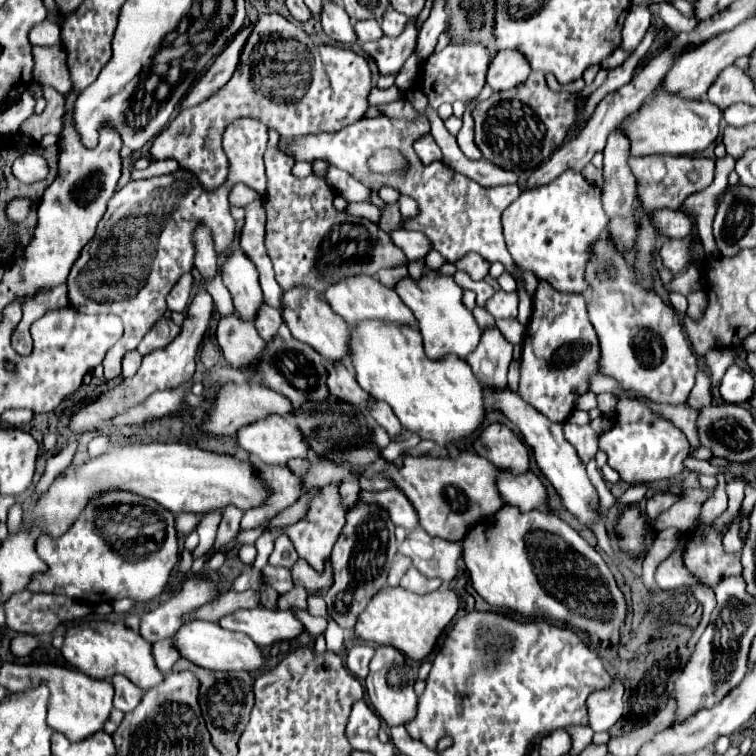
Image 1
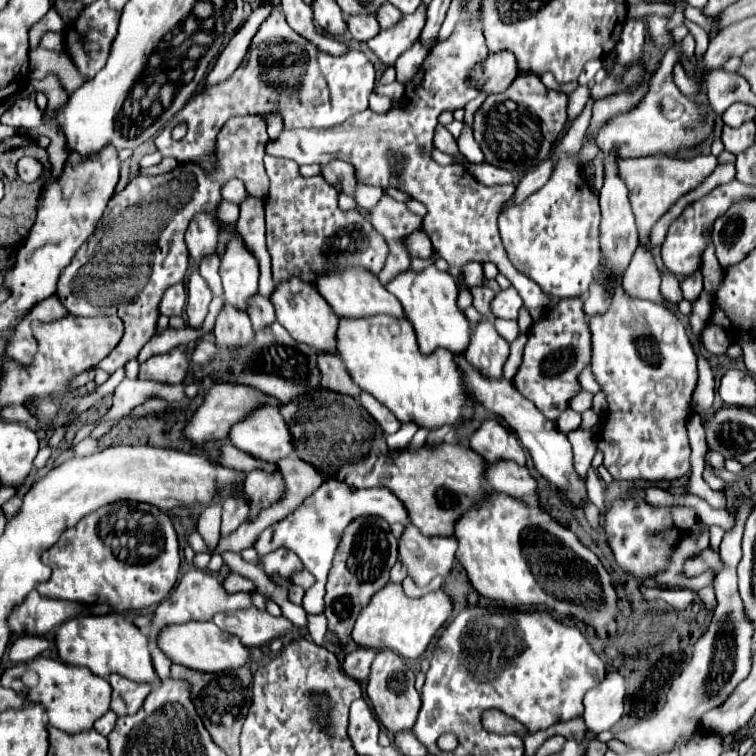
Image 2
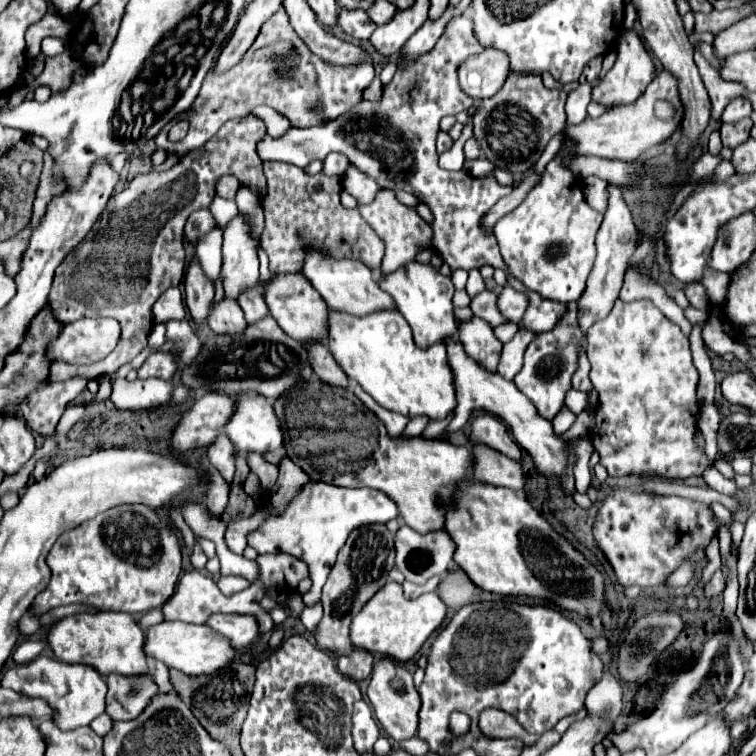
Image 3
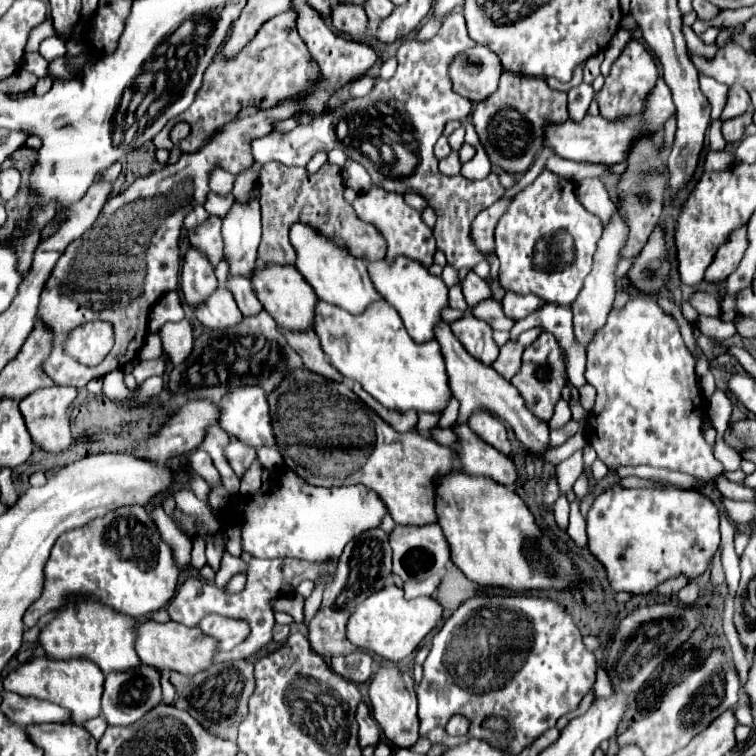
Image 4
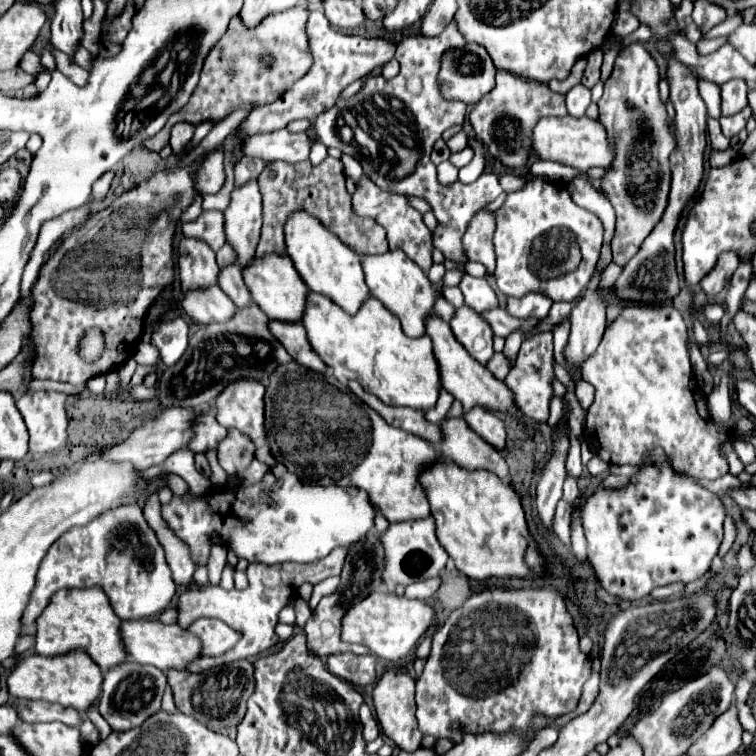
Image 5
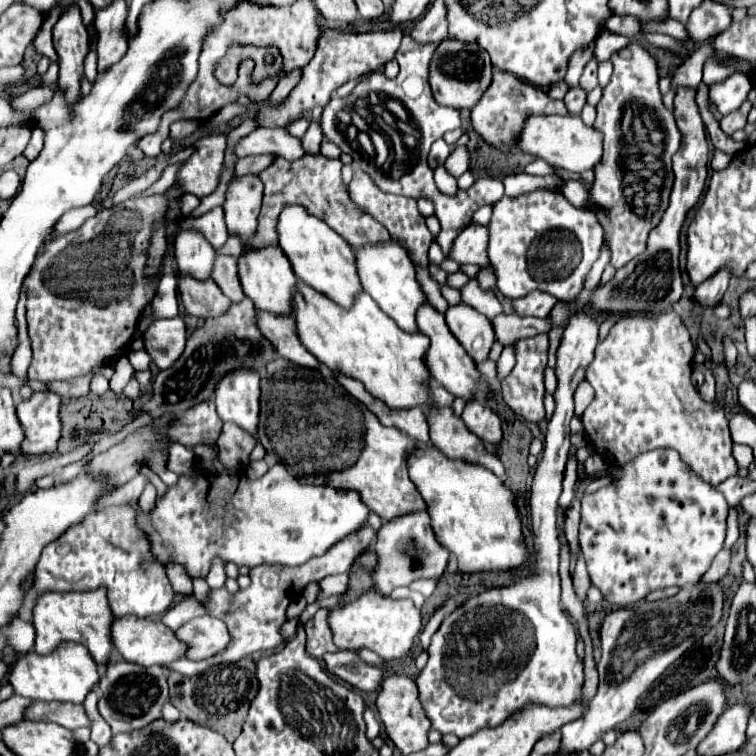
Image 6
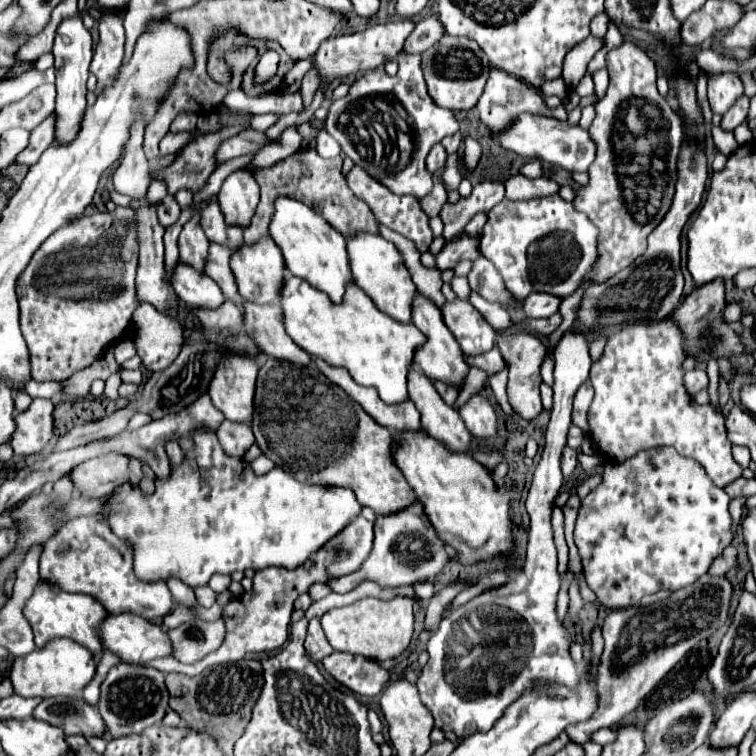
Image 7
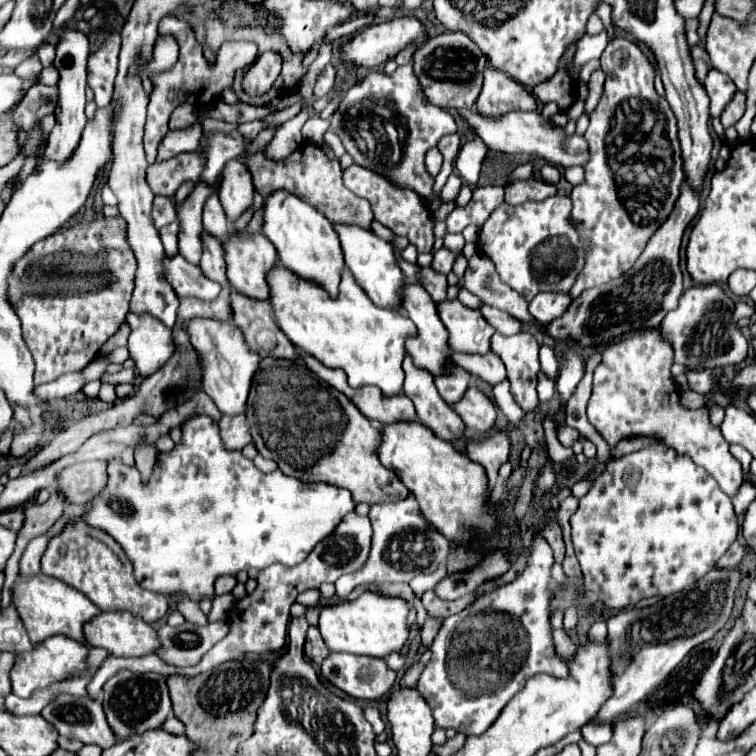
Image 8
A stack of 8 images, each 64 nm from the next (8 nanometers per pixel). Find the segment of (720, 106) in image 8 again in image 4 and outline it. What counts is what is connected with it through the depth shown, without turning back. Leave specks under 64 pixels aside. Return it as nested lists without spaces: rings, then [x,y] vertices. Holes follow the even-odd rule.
[[[730,86],[728,90],[728,102],[724,106],[720,120],[730,120],[740,114],[744,114],[750,108],[750,96],[742,86]]]

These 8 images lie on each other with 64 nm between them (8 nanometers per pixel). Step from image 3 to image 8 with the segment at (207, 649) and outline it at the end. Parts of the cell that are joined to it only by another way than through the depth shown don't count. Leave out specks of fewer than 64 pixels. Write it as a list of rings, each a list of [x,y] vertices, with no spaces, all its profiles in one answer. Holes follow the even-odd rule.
[[[100,612],[84,626],[88,646],[104,648],[114,656],[144,656],[158,646],[156,628],[128,612]]]

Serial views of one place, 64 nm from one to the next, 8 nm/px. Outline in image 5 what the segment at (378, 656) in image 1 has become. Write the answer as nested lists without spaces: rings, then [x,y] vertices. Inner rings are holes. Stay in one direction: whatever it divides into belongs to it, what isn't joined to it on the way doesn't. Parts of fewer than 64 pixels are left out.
[[[386,672],[374,686],[374,710],[382,732],[394,740],[404,752],[414,752],[422,746],[422,734],[416,722],[416,700],[414,700],[414,678],[404,672]]]

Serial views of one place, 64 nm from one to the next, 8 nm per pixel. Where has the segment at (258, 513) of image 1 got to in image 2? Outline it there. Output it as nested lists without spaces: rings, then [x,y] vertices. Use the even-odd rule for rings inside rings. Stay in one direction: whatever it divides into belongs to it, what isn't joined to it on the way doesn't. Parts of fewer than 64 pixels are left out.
[[[250,472],[246,476],[246,484],[244,484],[244,492],[252,506],[250,518],[254,518],[262,508],[276,502],[280,498],[282,490],[284,490],[284,482],[282,482],[280,472],[276,472],[276,474]]]

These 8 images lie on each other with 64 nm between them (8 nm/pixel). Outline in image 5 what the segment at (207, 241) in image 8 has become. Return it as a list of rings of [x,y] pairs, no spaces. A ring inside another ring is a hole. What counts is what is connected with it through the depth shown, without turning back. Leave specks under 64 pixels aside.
[[[232,262],[232,264],[228,264],[228,266],[224,266],[220,270],[220,274],[218,274],[218,286],[230,296],[230,300],[238,308],[244,308],[250,302],[250,292],[244,286],[242,270],[240,270],[240,266],[236,266],[236,262]]]

